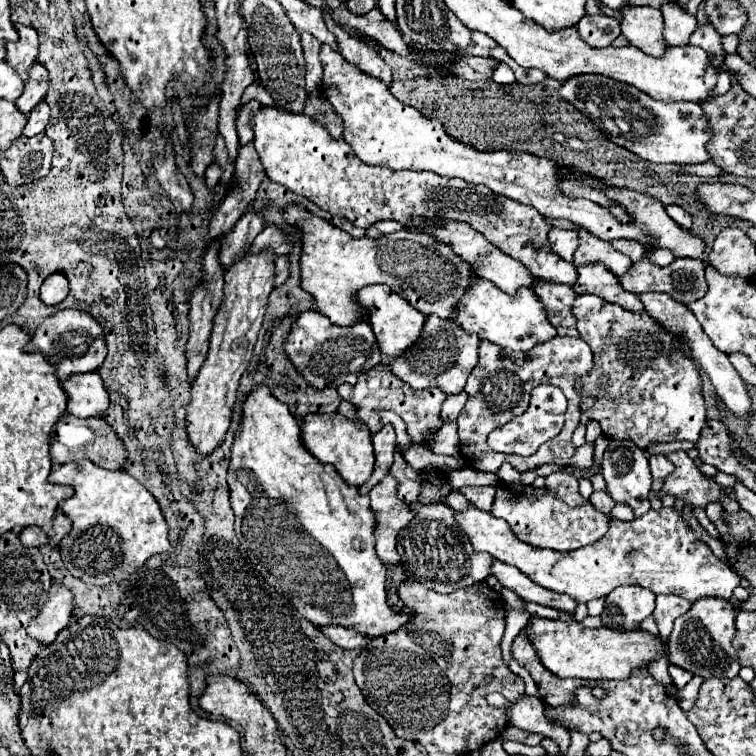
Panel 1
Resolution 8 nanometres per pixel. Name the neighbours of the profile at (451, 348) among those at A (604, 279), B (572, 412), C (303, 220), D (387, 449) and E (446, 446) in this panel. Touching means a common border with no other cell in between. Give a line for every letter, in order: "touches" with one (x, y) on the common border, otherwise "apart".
A: apart
B: touches (474, 367)
C: touches (439, 316)
D: apart
E: apart

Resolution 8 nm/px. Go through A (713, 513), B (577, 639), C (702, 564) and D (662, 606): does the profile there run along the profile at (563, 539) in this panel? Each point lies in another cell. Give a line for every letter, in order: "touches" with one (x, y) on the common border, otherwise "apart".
A: apart
B: apart
C: touches (546, 547)
D: apart

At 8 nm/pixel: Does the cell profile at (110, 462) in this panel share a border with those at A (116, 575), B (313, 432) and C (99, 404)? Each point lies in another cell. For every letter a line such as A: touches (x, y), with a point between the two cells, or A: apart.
A: touches (91, 461)
B: apart
C: touches (82, 417)

